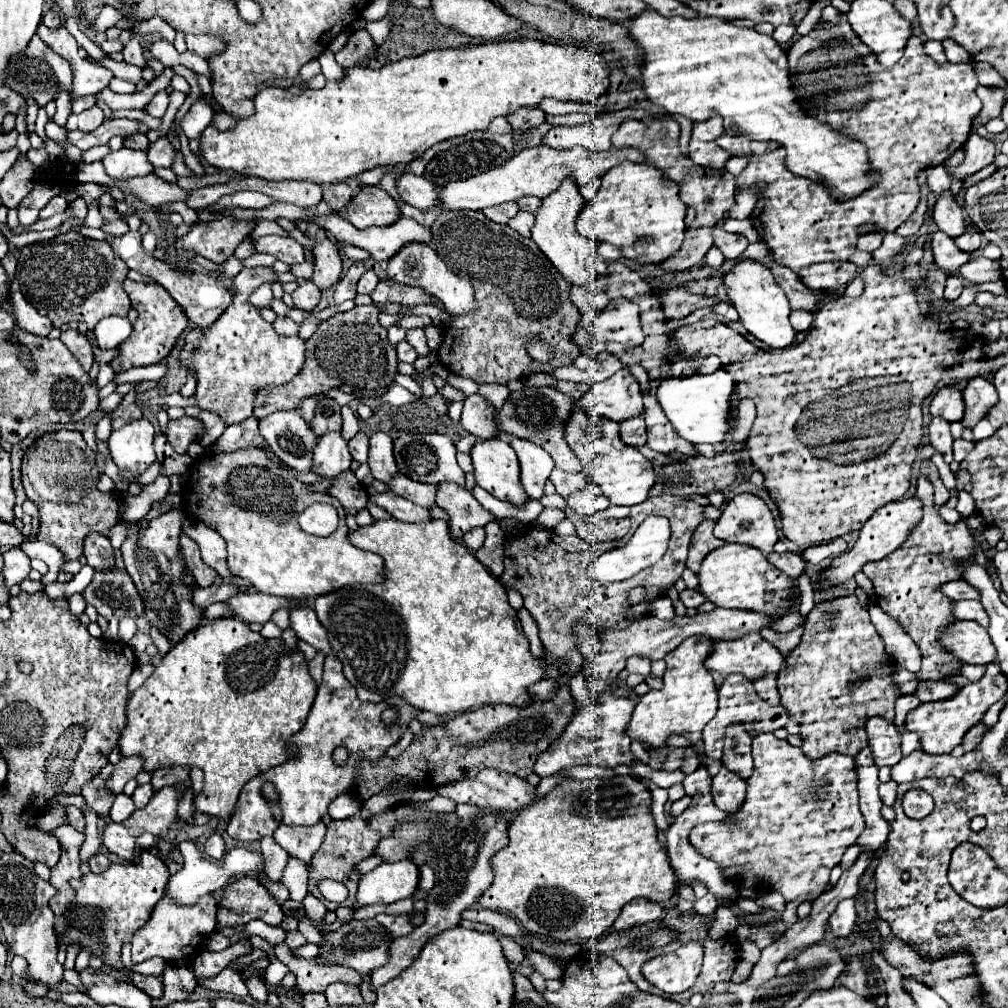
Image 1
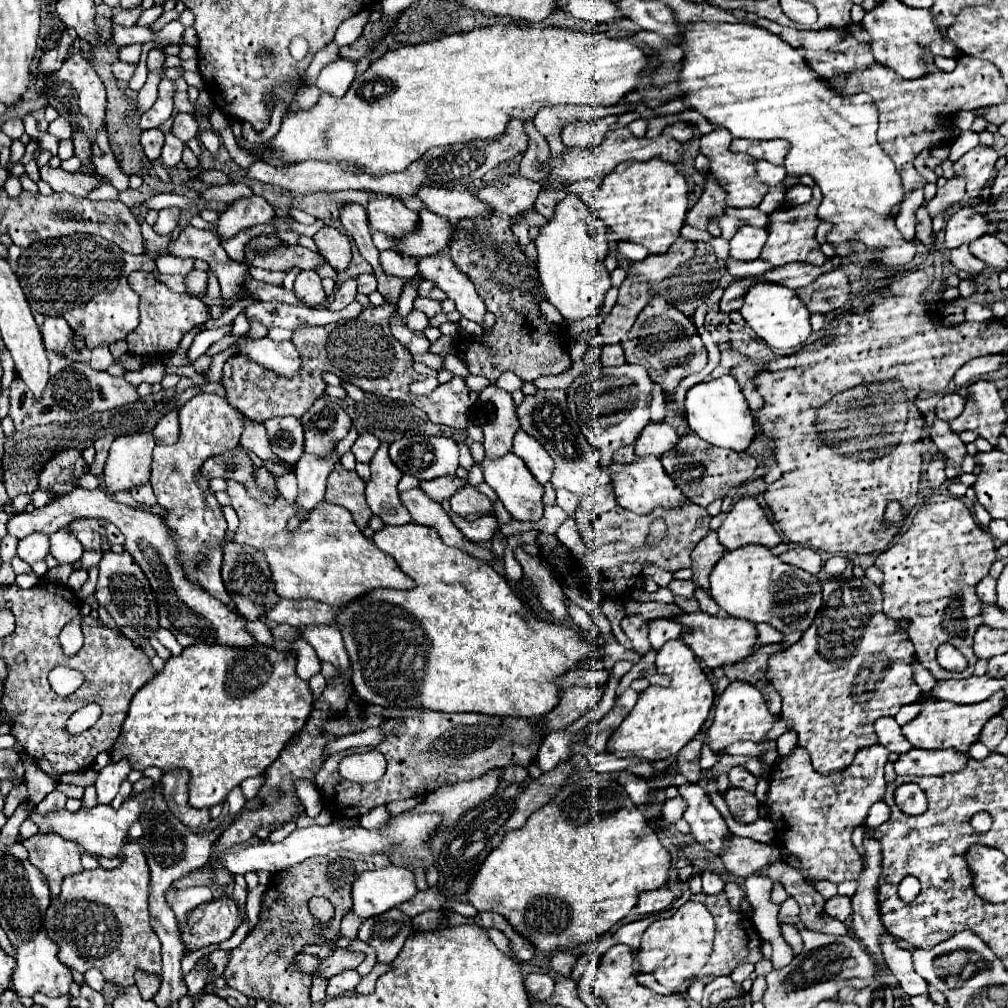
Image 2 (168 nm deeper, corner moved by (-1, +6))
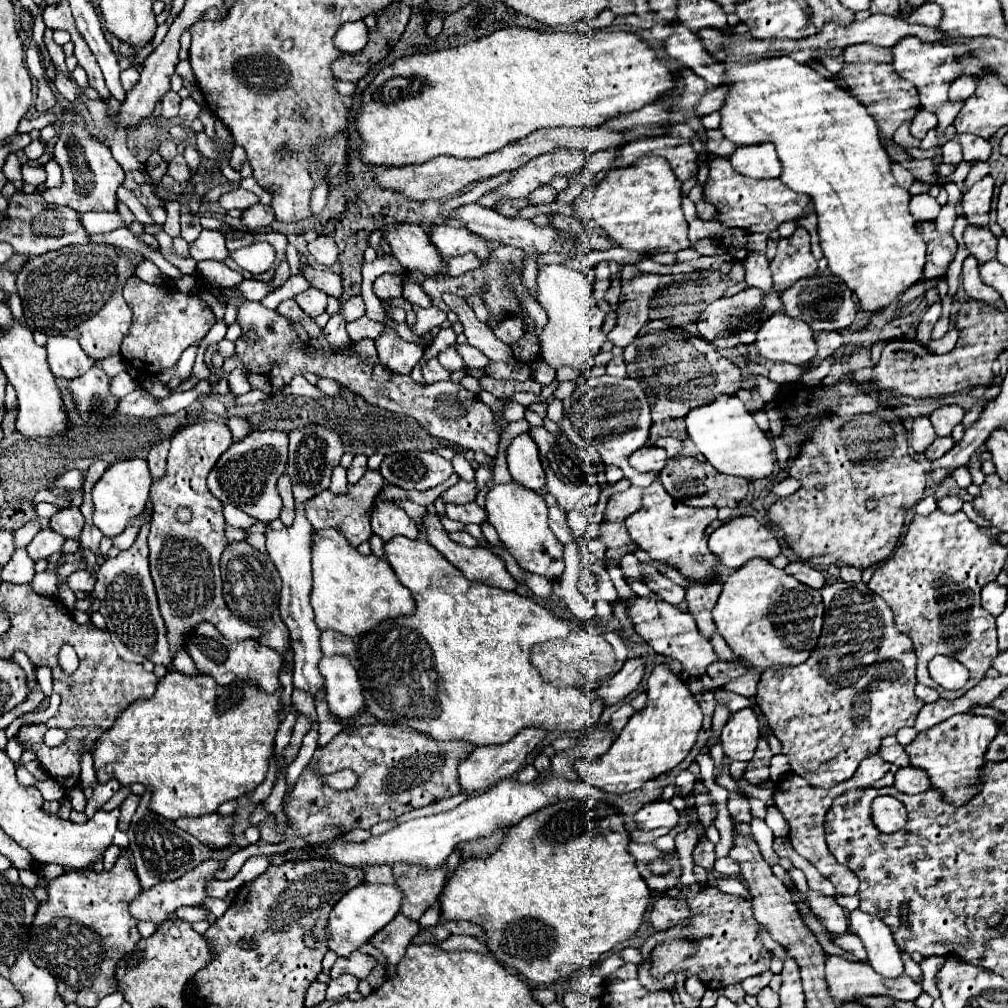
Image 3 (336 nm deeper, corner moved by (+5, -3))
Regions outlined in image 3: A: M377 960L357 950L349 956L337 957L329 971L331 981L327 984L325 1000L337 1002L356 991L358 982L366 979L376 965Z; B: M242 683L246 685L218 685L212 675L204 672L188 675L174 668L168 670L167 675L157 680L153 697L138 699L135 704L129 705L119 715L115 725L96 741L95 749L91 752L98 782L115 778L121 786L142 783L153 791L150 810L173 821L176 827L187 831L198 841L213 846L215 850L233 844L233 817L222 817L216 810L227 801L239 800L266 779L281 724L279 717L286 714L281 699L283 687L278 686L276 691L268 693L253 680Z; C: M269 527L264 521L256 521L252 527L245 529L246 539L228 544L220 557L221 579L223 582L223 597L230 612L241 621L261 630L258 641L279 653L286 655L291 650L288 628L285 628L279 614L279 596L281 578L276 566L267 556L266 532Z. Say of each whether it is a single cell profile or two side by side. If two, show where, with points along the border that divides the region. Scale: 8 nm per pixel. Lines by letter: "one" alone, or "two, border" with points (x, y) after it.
A: two, border (331, 979), (339, 974), (348, 973), (358, 980)
B: two, border (215, 812), (199, 816), (180, 817), (173, 821)
C: two, border (242, 540), (254, 548), (266, 554)

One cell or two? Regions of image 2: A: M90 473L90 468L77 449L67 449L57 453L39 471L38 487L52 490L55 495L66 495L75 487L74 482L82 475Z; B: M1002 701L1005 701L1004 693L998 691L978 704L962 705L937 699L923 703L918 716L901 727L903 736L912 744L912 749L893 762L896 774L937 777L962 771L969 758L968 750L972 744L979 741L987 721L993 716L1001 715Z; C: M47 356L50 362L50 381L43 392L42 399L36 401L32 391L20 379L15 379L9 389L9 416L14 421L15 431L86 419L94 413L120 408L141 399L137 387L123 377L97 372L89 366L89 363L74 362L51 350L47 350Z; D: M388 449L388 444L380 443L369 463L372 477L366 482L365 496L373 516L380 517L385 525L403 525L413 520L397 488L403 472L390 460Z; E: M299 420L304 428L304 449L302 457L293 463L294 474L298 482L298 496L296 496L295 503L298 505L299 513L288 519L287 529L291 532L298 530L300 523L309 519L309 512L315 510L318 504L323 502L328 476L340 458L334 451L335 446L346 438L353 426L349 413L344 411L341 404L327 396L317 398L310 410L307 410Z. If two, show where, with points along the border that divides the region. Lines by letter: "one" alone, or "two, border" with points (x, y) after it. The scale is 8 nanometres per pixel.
A: one
B: two, border (912, 747), (931, 750), (950, 748), (967, 753)
C: one
D: one
E: two, border (333, 450), (324, 456), (303, 453)

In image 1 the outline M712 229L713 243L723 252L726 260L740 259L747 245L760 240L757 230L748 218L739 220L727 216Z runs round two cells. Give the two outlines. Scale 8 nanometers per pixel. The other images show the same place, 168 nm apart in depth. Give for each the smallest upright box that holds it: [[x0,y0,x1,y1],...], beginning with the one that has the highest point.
[[722,216,760,244],[712,222,750,260]]

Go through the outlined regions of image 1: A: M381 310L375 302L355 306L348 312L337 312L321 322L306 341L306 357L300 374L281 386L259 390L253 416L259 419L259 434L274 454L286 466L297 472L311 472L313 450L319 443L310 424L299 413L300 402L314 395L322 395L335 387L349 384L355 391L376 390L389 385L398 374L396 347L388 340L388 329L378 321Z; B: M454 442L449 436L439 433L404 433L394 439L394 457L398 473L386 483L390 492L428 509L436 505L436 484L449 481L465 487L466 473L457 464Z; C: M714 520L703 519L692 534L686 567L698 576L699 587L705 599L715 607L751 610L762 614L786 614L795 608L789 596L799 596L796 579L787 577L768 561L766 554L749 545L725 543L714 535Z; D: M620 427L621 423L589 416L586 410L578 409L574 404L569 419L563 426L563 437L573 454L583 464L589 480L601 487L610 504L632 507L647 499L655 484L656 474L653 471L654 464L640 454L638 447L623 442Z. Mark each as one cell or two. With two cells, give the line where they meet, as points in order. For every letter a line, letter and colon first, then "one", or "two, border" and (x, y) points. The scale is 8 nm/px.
A: two, border (298, 409), (278, 409), (259, 419)
B: two, border (398, 473), (403, 473), (416, 481), (435, 485)
C: two, border (725, 543), (713, 549), (700, 562), (696, 574)
D: one

